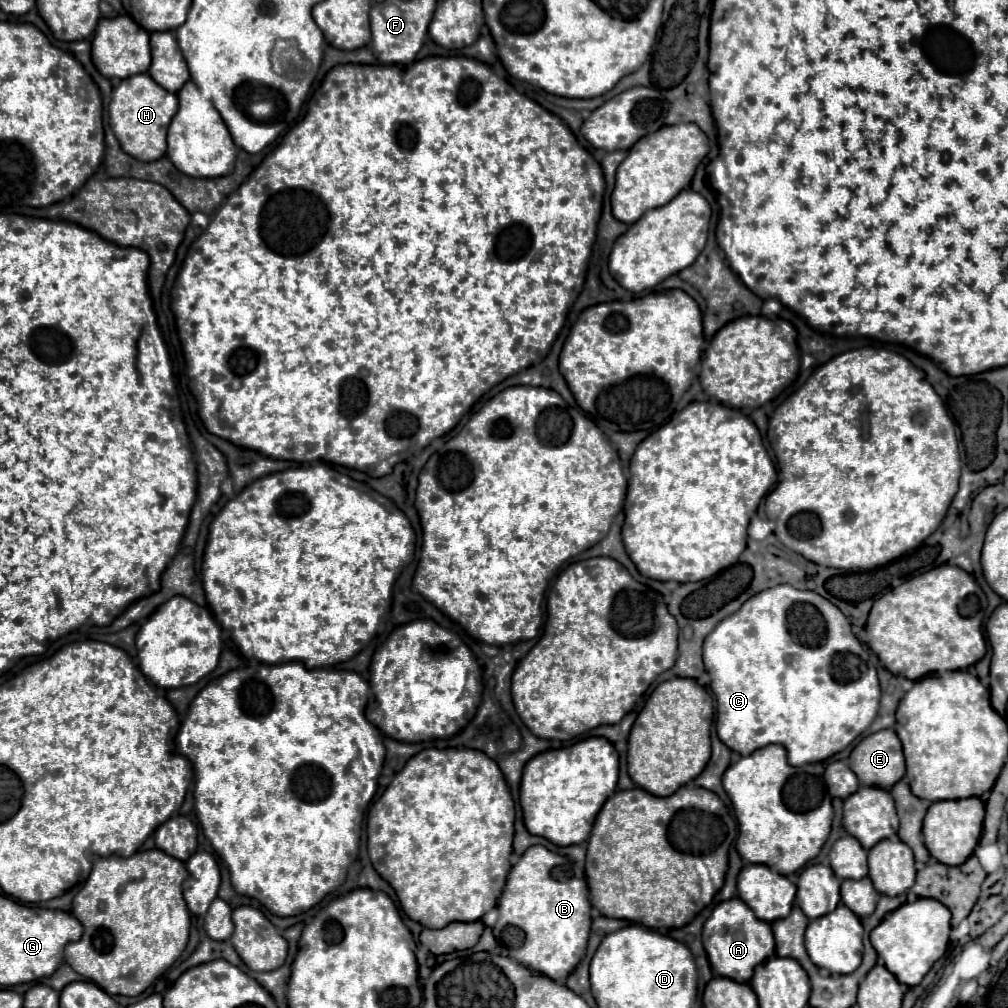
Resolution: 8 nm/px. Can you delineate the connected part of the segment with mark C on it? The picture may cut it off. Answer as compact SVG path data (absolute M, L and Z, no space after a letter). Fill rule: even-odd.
M779 584L775 588L763 590L761 594L755 594L753 598L749 598L749 602L745 602L745 606L741 606L741 610L737 610L737 614L731 614L729 618L721 620L715 626L715 630L709 634L709 638L705 638L703 662L705 662L705 670L711 676L709 687L717 698L717 724L715 724L717 734L719 734L721 742L725 742L731 750L735 750L743 756L749 756L751 752L755 752L767 744L781 744L789 754L791 766L803 766L809 762L823 762L827 758L831 758L833 754L845 750L855 738L859 738L871 726L871 722L875 720L877 710L879 710L881 688L879 688L877 672L875 672L875 668L871 668L863 660L863 646L855 638L855 634L851 632L849 618L835 604L831 604L827 598L823 598L815 592L809 592L809 590L797 590L789 584Z

